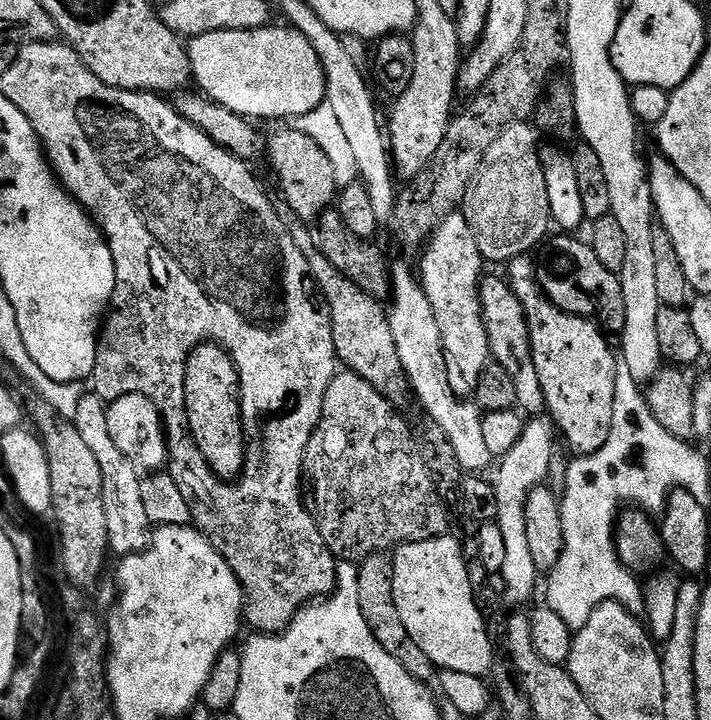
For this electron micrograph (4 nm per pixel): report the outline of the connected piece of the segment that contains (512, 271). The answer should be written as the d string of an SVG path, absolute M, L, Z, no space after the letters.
M520 256L507 265L506 279L524 311L532 340L532 361L544 391L544 406L553 425L580 456L602 450L614 426L614 378L617 353L593 321L561 312L548 301L536 279L537 265Z

